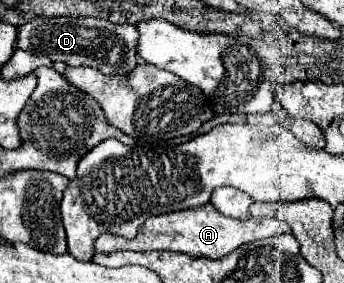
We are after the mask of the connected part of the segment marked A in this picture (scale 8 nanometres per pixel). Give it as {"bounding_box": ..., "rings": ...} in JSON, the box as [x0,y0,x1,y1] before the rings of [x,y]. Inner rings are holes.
{"bounding_box":[94,204,290,260],"rings":[[[206,204],[202,208],[190,208],[190,210],[178,210],[178,212],[154,216],[142,224],[136,238],[132,238],[132,240],[126,240],[126,238],[114,236],[114,234],[102,234],[94,242],[94,252],[110,254],[110,252],[118,252],[118,250],[134,250],[134,252],[170,250],[170,252],[182,252],[182,254],[196,256],[196,258],[220,260],[222,256],[228,256],[242,244],[254,242],[258,238],[270,238],[270,236],[282,234],[282,232],[290,232],[290,226],[282,220],[274,220],[274,218],[236,220],[236,218],[224,216],[212,204]]]}

